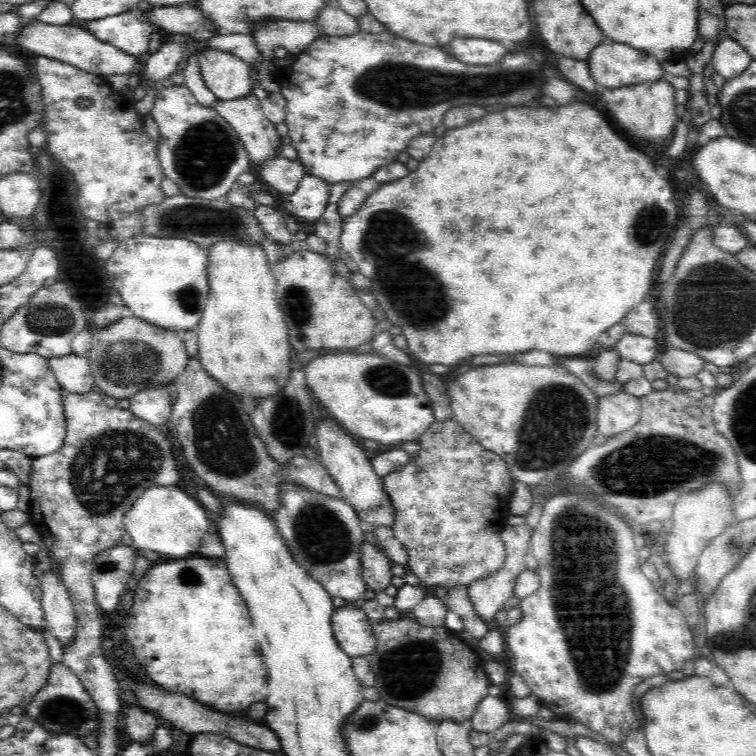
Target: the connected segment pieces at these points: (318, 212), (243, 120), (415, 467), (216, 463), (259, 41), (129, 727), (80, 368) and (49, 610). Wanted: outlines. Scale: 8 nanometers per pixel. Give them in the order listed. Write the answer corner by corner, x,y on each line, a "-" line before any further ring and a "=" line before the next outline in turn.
314,175
300,180
294,194
287,195
287,212
299,221
316,221
324,214
330,196
330,183
=
252,93
234,100
216,100
214,108
238,133
254,166
281,155
276,125
266,118
261,100
=
455,419
435,421
417,443
420,445
418,455
402,466
402,470
383,477
384,490
395,508
393,531
408,553
408,572
420,578
425,588
446,590
454,586
468,587
475,579
496,574
506,558
500,532
512,521
506,500
513,478
507,464
464,431
=
190,358
173,385
176,400
172,404
171,420
176,438
186,462
196,474
196,482
202,480
200,483
214,495
255,504
271,516
280,508
280,486
286,480
326,496
341,496
339,486
319,459
302,456
278,463
268,456
266,445
256,434
244,404
212,378
198,358
=
270,18
262,20
254,26
252,32
256,45
262,55
263,66
273,75
279,70
273,66
275,59
273,50
283,46
292,54
299,54
320,36
324,36
321,28
312,22
296,22
295,20
280,20
=
134,706
124,708
124,716
126,716
126,730
123,734
131,742
138,744
148,744
154,738
156,728
161,721
153,714
146,710
138,710
=
71,353
50,358
48,363
64,392
86,394
94,388
95,380
85,356
=
55,570
40,576
41,605
46,617
46,628
62,644
69,645
76,636
73,602
67,586

